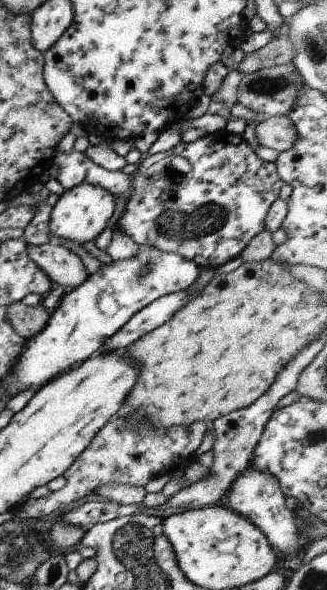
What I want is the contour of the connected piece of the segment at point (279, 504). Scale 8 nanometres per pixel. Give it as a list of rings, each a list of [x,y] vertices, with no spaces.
[[[249,464],[234,478],[226,496],[229,507],[237,514],[249,519],[264,534],[273,550],[277,549],[284,553],[284,559],[290,555],[300,558],[304,544],[298,537],[293,512],[284,506],[284,495],[277,479],[271,476],[271,473],[253,468]]]

